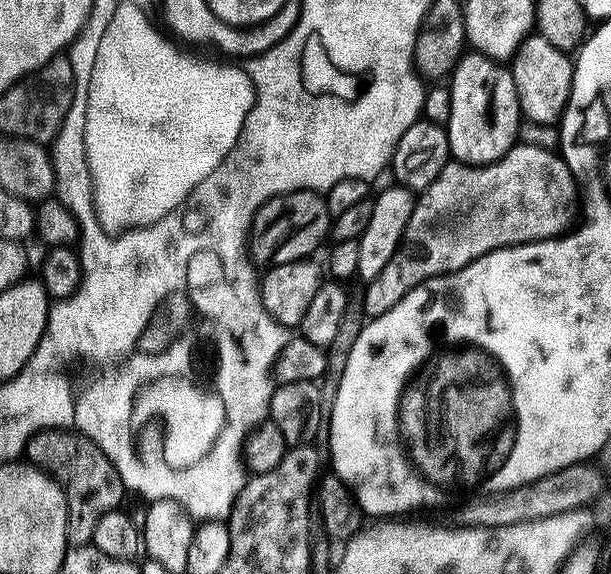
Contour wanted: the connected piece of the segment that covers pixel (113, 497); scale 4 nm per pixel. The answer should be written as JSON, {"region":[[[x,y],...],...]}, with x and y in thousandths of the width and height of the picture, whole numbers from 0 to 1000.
{"region":[[[70,746],[43,772],[41,800],[101,850],[108,862],[108,944],[116,955],[152,948],[157,916],[170,895],[188,890],[200,871],[203,845],[190,812],[141,760],[115,746]]]}

